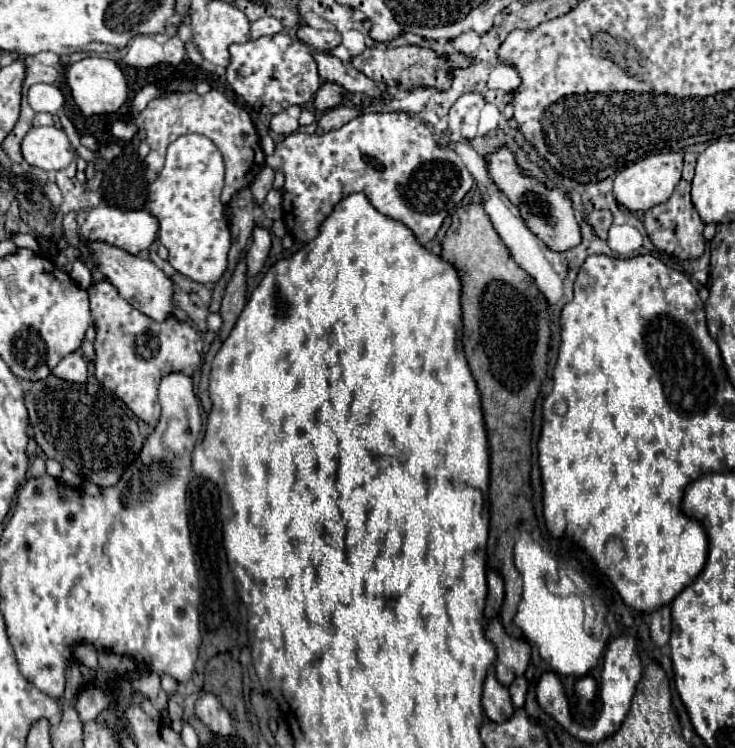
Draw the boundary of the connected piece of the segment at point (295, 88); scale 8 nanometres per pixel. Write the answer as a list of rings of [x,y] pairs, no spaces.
[[[280,32],[258,40],[248,40],[244,44],[232,44],[230,56],[230,66],[226,68],[228,84],[256,112],[272,116],[294,104],[304,106],[320,88],[320,74],[312,50],[288,34]]]

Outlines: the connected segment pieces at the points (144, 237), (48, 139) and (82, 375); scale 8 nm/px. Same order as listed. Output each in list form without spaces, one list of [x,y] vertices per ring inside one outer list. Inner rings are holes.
[[[96,206],[88,212],[84,224],[78,228],[78,234],[82,238],[82,242],[90,242],[90,240],[104,240],[112,246],[118,246],[130,254],[140,254],[144,250],[150,248],[150,244],[156,240],[158,236],[158,220],[148,212],[148,210],[128,210],[122,212],[118,208],[110,208],[110,206]]]
[[[54,126],[32,128],[22,142],[22,154],[28,164],[48,172],[68,168],[76,156],[66,132]]]
[[[72,352],[60,360],[60,364],[52,370],[56,378],[68,380],[68,382],[86,382],[88,364],[80,352]]]

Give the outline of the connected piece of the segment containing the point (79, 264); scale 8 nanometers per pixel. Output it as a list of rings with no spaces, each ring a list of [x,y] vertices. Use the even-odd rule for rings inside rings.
[[[76,260],[72,264],[72,270],[70,270],[70,278],[80,286],[80,288],[88,288],[92,284],[92,276],[90,276],[90,270],[88,266],[82,262],[82,260]]]

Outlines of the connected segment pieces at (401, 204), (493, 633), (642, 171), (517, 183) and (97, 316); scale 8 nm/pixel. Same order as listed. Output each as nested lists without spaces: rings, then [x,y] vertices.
[[[366,112],[324,136],[294,132],[276,144],[272,156],[266,156],[266,166],[270,166],[274,172],[282,172],[286,178],[282,188],[284,224],[292,238],[302,244],[314,240],[320,224],[332,214],[334,206],[342,198],[356,192],[364,192],[380,214],[402,222],[412,230],[420,244],[426,244],[440,230],[442,220],[448,216],[450,204],[454,202],[456,206],[474,184],[474,178],[460,156],[454,150],[440,146],[432,138],[432,130],[422,120],[408,116],[406,112]]]
[[[492,620],[488,630],[486,630],[486,638],[496,646],[498,658],[496,658],[496,678],[498,682],[502,682],[504,686],[510,686],[512,680],[516,676],[522,676],[528,662],[530,662],[530,644],[526,640],[514,640],[510,638],[500,620]]]
[[[680,152],[648,156],[628,166],[614,178],[614,198],[618,204],[626,206],[630,212],[646,212],[650,206],[662,204],[670,198],[676,184],[680,182],[680,174],[682,174],[682,154]]]
[[[500,148],[498,152],[494,152],[488,158],[488,172],[494,178],[496,186],[520,208],[522,218],[526,220],[528,228],[538,238],[542,238],[552,250],[564,252],[564,250],[570,250],[576,244],[580,244],[580,228],[578,228],[578,222],[574,218],[572,202],[560,190],[546,190],[534,178],[524,176],[522,170],[518,168],[516,160],[514,160],[514,154],[508,148]]]
[[[106,280],[90,286],[88,296],[96,328],[94,368],[98,382],[112,390],[140,420],[156,426],[160,418],[160,404],[156,404],[158,384],[162,376],[170,372],[192,376],[198,370],[202,362],[200,334],[188,322],[180,322],[174,316],[168,316],[162,322],[152,320],[120,298],[118,290]]]

